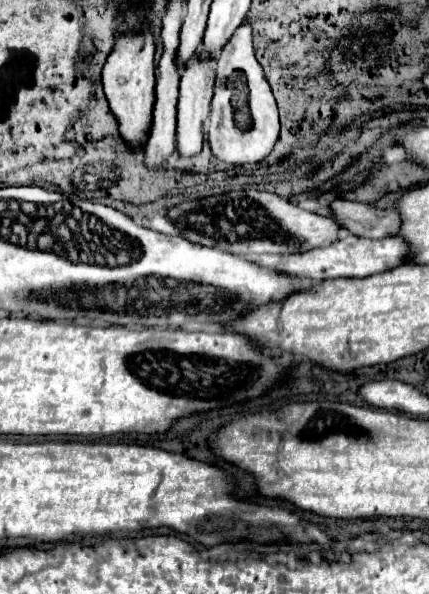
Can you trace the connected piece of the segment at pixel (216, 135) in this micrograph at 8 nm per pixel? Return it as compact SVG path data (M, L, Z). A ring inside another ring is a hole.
M242 24L230 38L222 56L218 56L216 86L212 98L212 112L208 122L208 142L212 154L228 164L256 164L262 162L278 142L280 122L276 100L264 78L262 66L254 58L250 26Z

